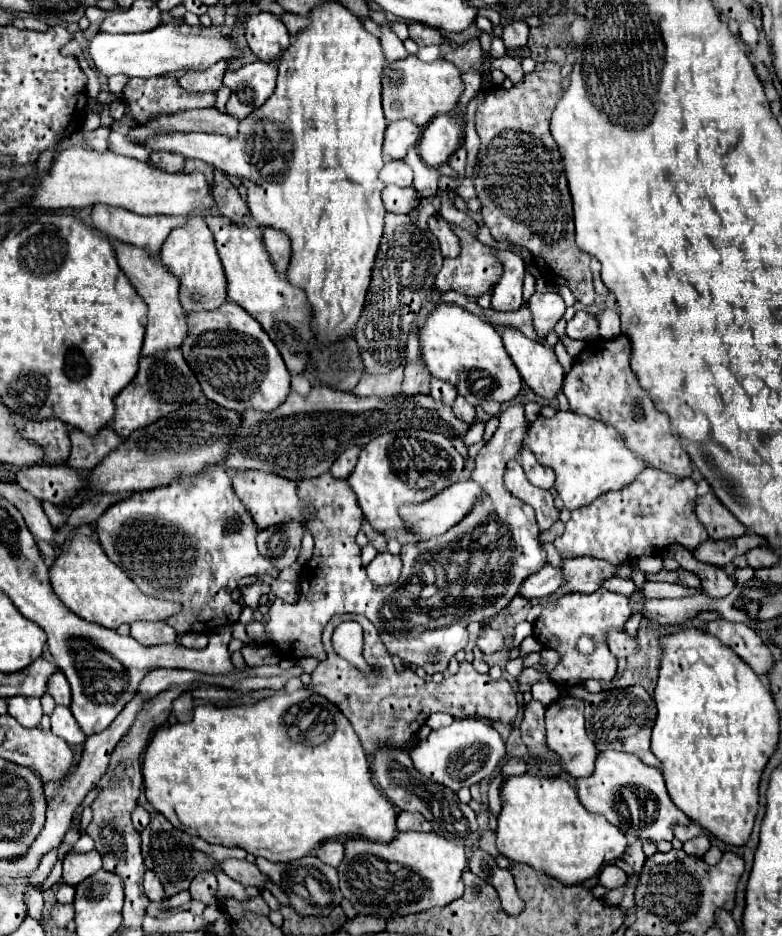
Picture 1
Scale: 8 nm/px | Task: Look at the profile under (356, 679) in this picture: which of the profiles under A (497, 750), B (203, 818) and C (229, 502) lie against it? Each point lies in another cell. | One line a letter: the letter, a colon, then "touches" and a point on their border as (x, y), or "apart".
A: touches (474, 718)
B: touches (344, 715)
C: apart

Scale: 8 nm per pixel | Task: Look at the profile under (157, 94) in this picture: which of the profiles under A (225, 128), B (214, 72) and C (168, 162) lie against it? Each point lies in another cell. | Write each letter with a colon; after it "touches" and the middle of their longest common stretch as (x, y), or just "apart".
A: touches (173, 112)
B: touches (192, 91)
C: apart

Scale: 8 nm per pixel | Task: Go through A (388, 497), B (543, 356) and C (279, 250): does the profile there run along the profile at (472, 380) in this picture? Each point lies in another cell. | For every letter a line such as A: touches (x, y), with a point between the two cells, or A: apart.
A: apart
B: touches (509, 357)
C: apart

